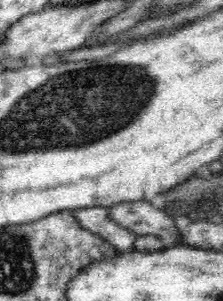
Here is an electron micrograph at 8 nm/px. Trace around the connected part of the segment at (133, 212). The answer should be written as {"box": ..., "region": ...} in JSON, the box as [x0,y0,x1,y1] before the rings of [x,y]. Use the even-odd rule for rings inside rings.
{"box":[107,202,180,248],"region":[[[121,202],[108,207],[107,211],[115,223],[138,236],[157,236],[165,248],[180,245],[180,222],[149,202]]]}

